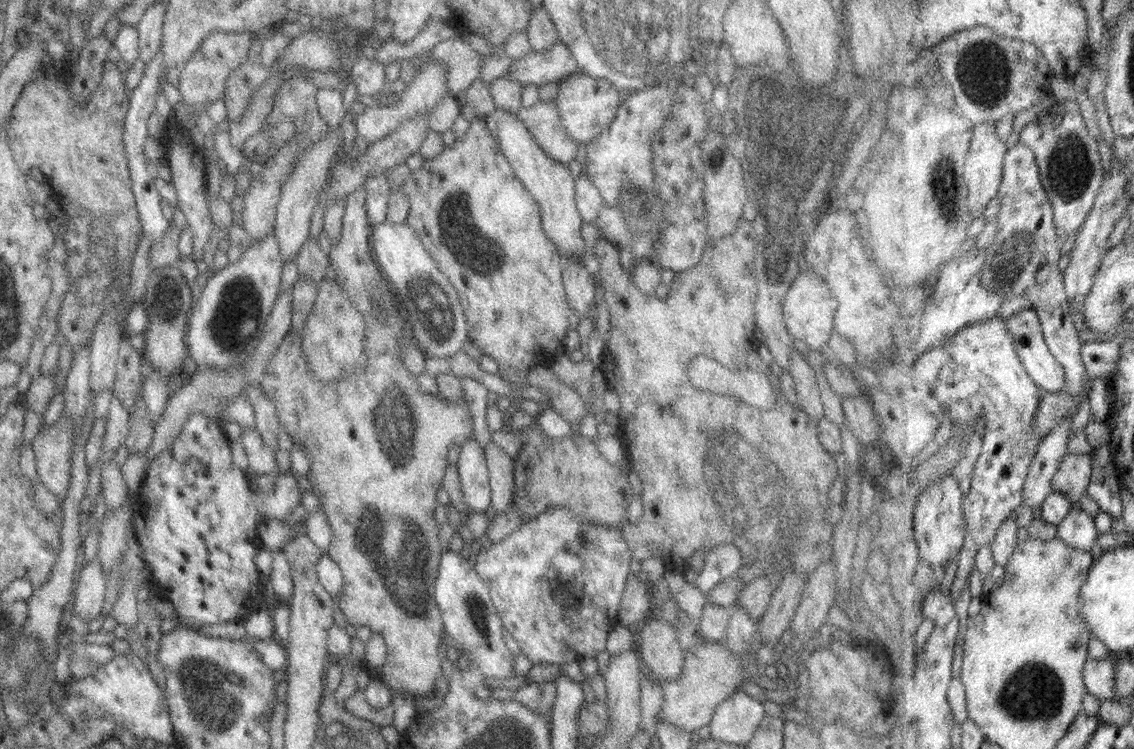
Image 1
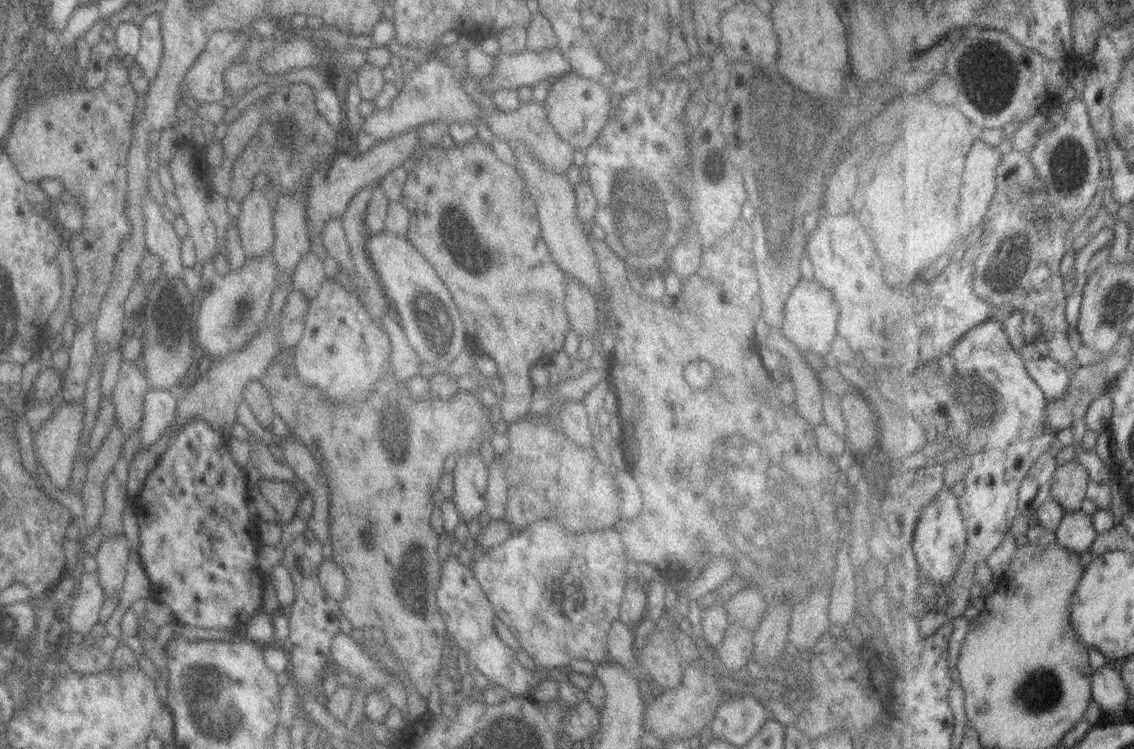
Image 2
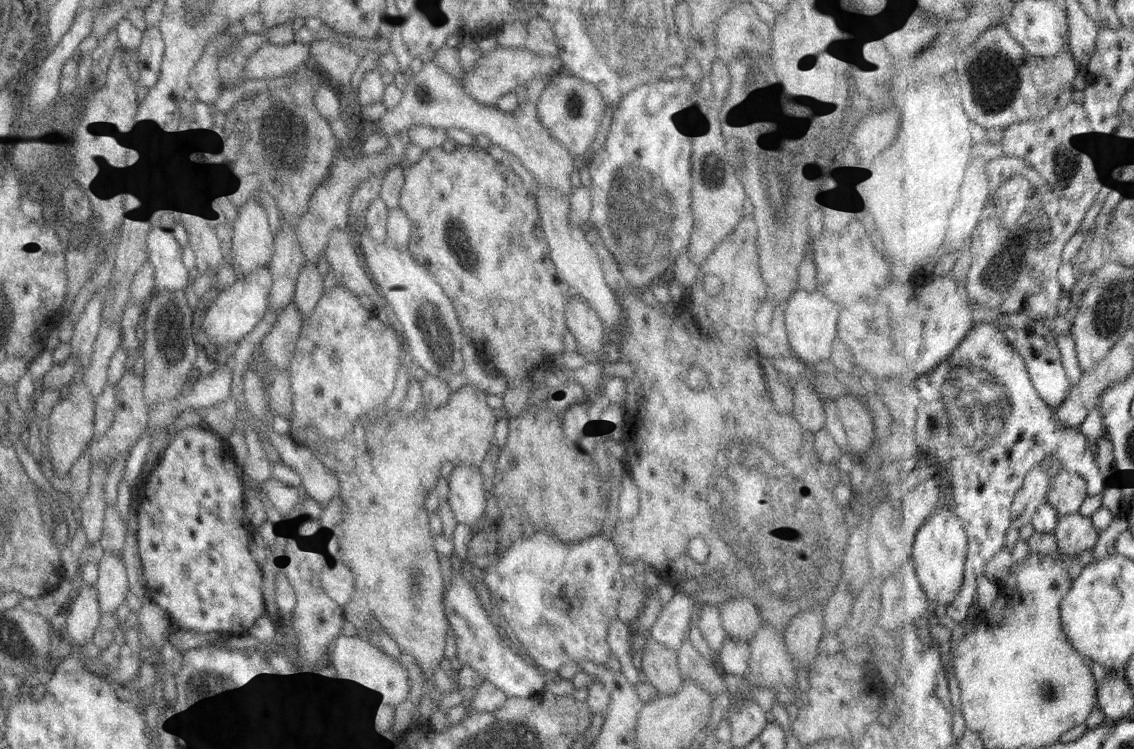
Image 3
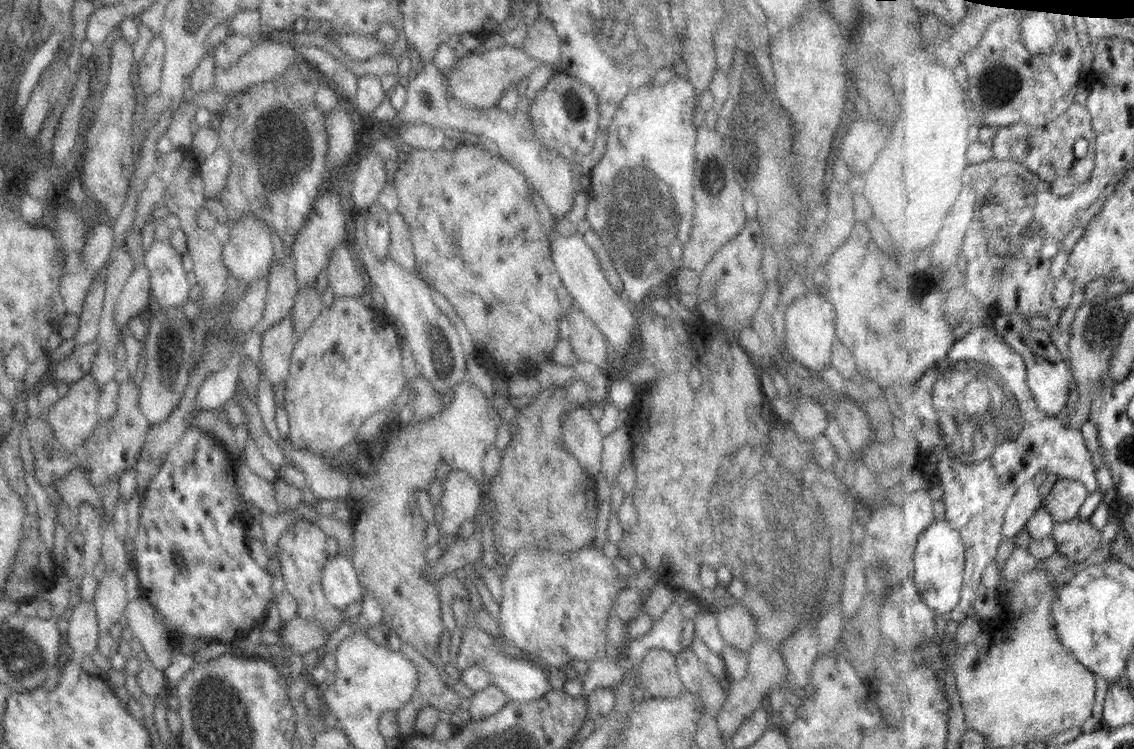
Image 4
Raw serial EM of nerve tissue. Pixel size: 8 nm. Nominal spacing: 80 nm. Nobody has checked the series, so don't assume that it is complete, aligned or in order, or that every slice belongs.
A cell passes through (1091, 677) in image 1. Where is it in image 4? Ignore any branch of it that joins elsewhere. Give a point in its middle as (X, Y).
(1121, 708)

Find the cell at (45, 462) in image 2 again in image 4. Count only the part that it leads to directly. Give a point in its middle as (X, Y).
(71, 418)

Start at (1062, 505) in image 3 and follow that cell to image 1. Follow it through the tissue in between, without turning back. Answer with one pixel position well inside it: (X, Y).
(1074, 480)

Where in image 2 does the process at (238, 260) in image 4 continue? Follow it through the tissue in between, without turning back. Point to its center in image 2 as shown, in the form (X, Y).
(255, 221)

